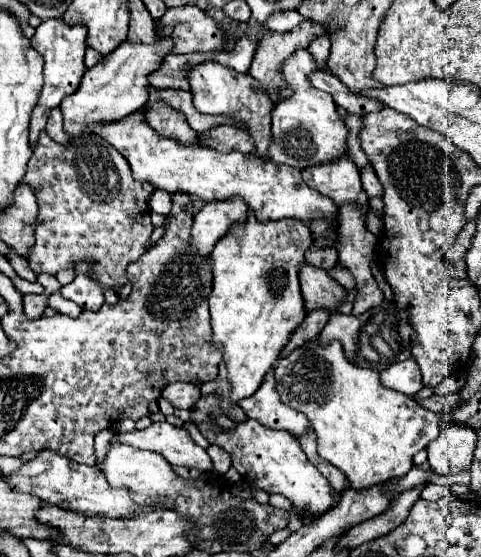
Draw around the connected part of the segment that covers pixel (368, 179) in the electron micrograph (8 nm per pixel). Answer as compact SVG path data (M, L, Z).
M366 165L366 167L360 171L360 175L362 175L362 187L364 187L364 191L366 191L370 197L382 197L384 189L382 189L376 173L372 171L372 165Z

